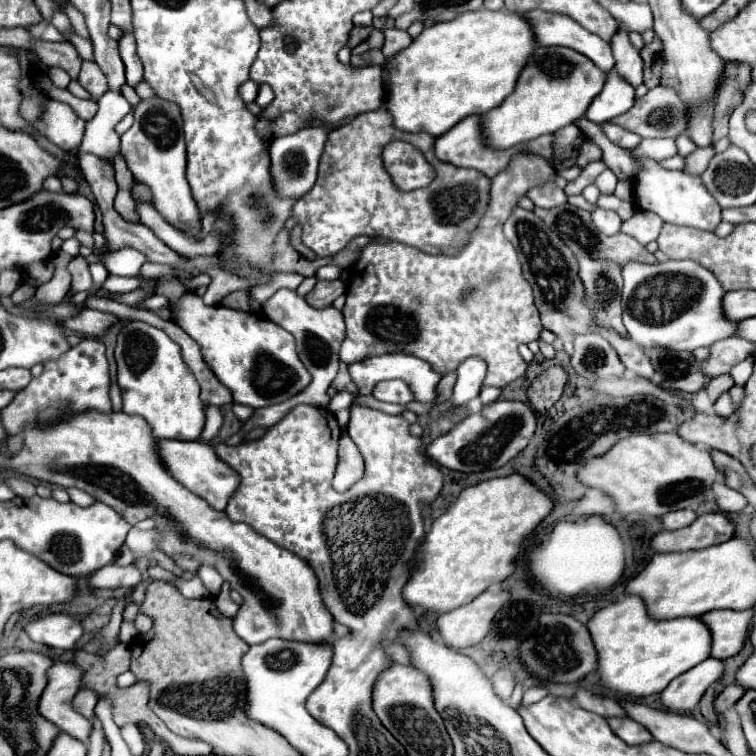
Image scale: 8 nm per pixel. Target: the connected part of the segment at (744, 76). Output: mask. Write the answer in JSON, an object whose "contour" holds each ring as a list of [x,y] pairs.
{"contour":[[[726,62],[724,64],[726,78],[722,82],[722,98],[718,98],[718,104],[714,108],[714,142],[728,136],[728,118],[742,102],[742,90],[750,84],[750,66],[746,62]]]}

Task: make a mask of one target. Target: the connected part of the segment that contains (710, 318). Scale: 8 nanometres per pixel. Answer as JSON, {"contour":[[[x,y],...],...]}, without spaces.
{"contour":[[[668,260],[662,264],[628,262],[622,270],[622,322],[628,336],[640,348],[666,348],[694,352],[716,340],[736,334],[736,324],[722,318],[722,294],[718,280],[692,260]]]}

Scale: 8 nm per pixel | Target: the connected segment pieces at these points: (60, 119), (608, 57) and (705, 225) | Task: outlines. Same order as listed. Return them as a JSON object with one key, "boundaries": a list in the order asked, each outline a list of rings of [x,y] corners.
{"boundaries":[[[[48,100],[42,120],[34,122],[32,126],[38,132],[42,132],[50,142],[54,142],[58,148],[70,152],[72,148],[80,146],[86,122],[78,118],[78,114],[68,104]]],[[[530,10],[522,14],[534,28],[534,38],[538,46],[566,46],[588,56],[600,70],[608,72],[616,60],[612,56],[610,44],[584,30],[578,22],[568,16],[550,14],[542,10]]],[[[650,158],[636,160],[640,164],[640,174],[636,178],[636,206],[640,210],[656,212],[664,222],[678,226],[692,226],[698,230],[714,230],[720,220],[720,206],[714,196],[702,186],[698,176],[688,176],[680,170],[664,170]]]]}

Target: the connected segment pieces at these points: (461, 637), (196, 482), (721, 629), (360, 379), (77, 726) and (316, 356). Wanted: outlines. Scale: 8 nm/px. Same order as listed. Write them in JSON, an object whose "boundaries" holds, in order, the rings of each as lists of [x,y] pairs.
{"boundaries":[[[[486,590],[472,602],[440,614],[436,618],[436,628],[440,640],[454,650],[478,644],[490,630],[494,614],[508,602],[508,592]]],[[[158,440],[158,454],[164,460],[164,466],[168,466],[170,474],[184,484],[190,492],[198,494],[200,498],[208,500],[208,504],[216,510],[224,510],[228,504],[228,498],[238,490],[240,486],[240,476],[230,470],[226,462],[222,462],[214,448],[208,444],[198,444],[198,442],[182,442],[182,440]]],[[[712,610],[702,614],[700,620],[710,628],[712,634],[710,658],[726,660],[742,650],[752,620],[752,610]]],[[[396,352],[396,354],[382,354],[382,356],[372,356],[366,358],[364,362],[356,362],[348,366],[352,380],[358,384],[358,392],[360,394],[370,394],[374,384],[378,384],[380,380],[392,380],[392,378],[400,378],[404,380],[412,390],[416,390],[416,402],[422,404],[432,404],[438,398],[438,384],[440,384],[440,374],[430,366],[430,362],[412,356],[412,354],[404,354],[404,352]]],[[[54,662],[48,668],[48,682],[40,696],[38,712],[62,732],[74,736],[80,742],[86,742],[92,730],[92,724],[72,708],[72,698],[78,692],[82,670],[70,662]]],[[[280,288],[274,296],[270,296],[262,304],[262,312],[272,322],[276,322],[278,326],[282,326],[284,330],[288,330],[294,336],[298,356],[300,356],[302,364],[306,366],[306,370],[312,376],[310,386],[306,386],[300,394],[292,396],[290,402],[294,406],[296,404],[312,404],[312,406],[318,406],[318,408],[328,406],[328,400],[330,400],[328,386],[332,384],[332,380],[338,374],[338,364],[340,364],[338,352],[340,352],[340,344],[344,340],[344,318],[342,318],[342,312],[338,312],[334,306],[316,310],[316,308],[308,306],[302,296],[298,296],[294,290],[288,290],[288,288]]]]}

